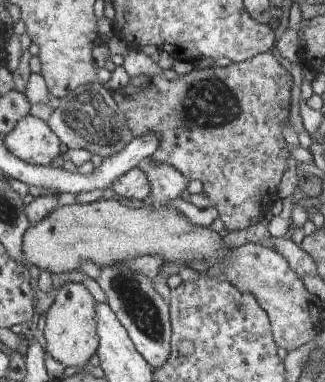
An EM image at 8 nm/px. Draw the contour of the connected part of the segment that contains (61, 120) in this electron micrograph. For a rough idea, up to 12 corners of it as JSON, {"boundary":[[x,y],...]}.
{"boundary":[[99,82],[80,84],[48,124],[66,148],[103,160],[132,139]]}

